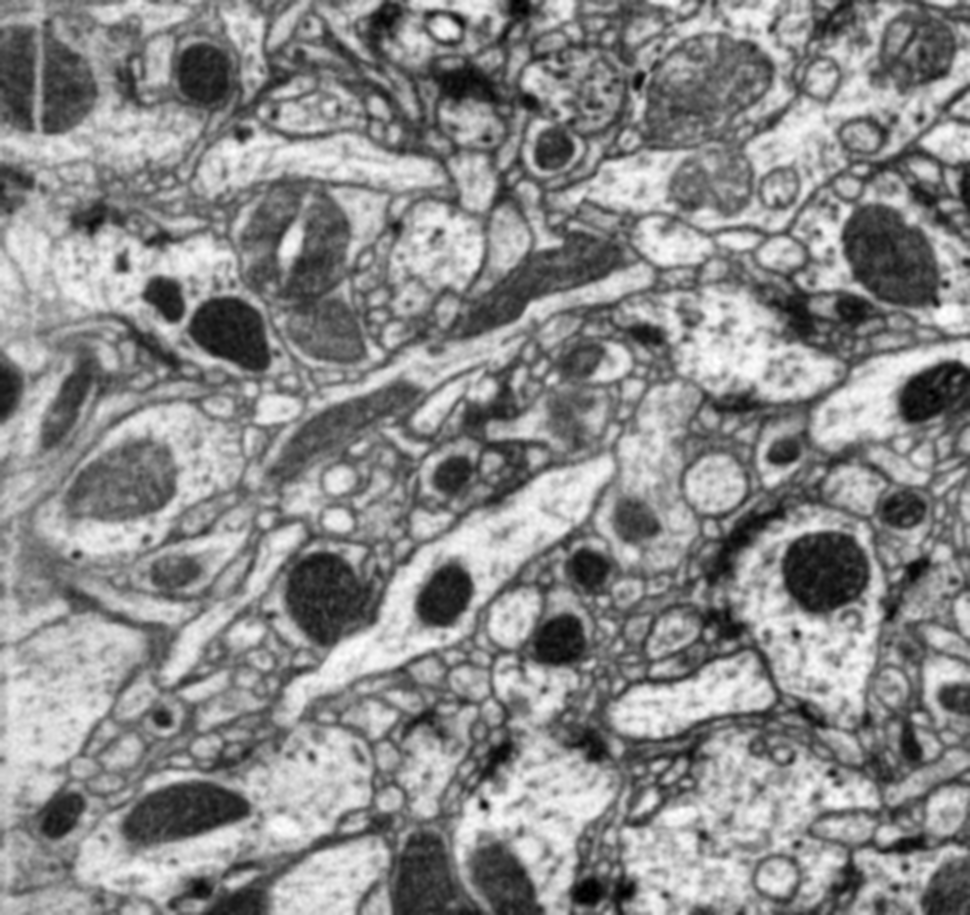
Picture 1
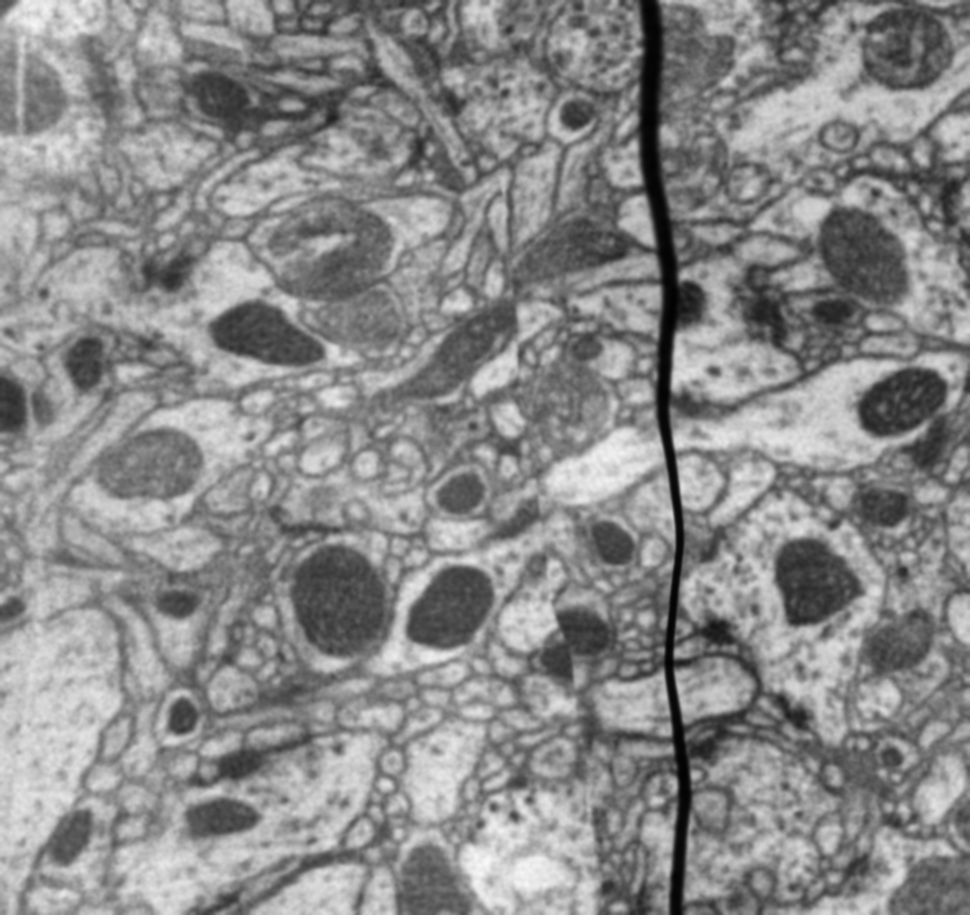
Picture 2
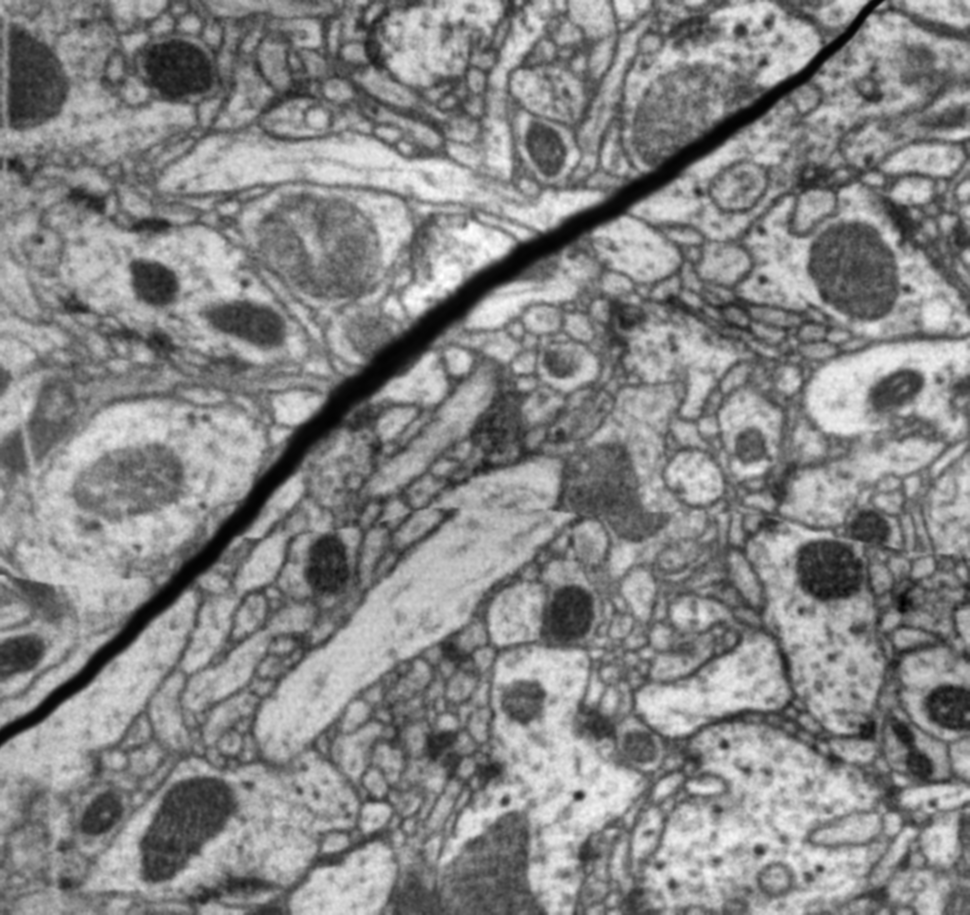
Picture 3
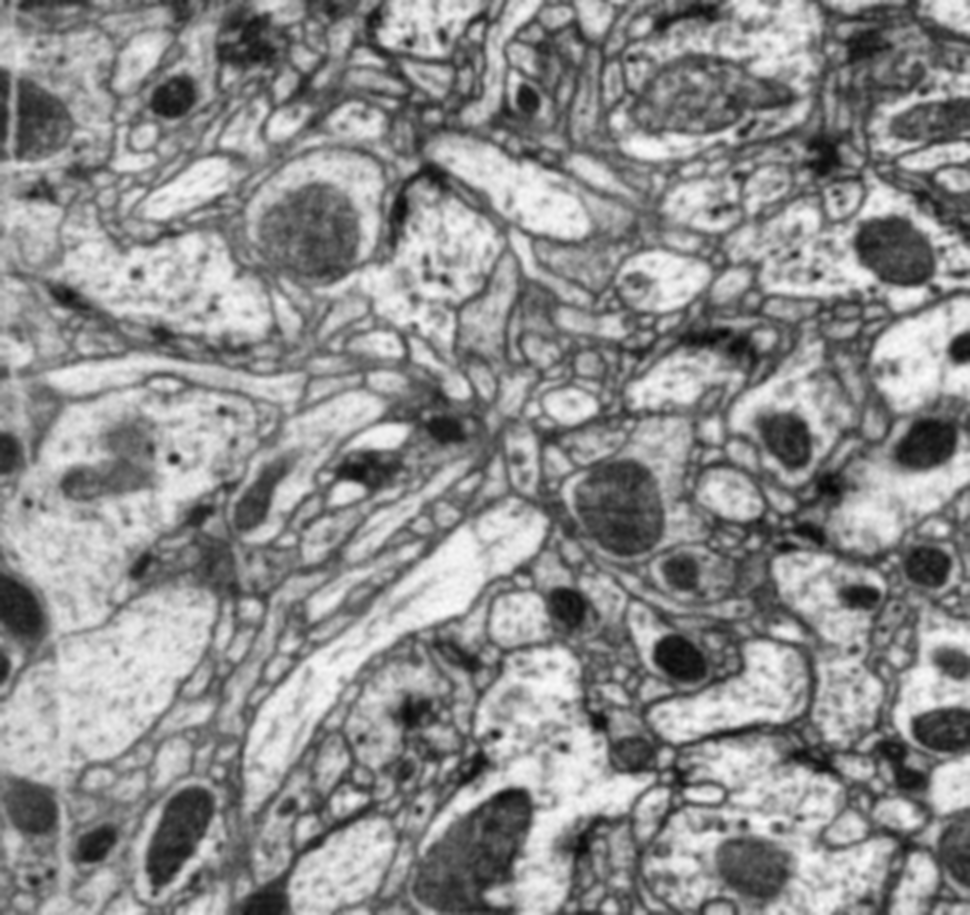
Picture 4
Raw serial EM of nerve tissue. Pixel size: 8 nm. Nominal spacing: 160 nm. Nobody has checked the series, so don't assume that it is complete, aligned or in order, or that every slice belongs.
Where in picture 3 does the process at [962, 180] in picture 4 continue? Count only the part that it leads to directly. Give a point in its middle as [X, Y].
[918, 191]

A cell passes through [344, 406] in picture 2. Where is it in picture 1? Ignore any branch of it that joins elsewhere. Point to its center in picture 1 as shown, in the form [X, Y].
[281, 408]

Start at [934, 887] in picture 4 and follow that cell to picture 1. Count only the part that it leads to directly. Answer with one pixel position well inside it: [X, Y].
[944, 811]

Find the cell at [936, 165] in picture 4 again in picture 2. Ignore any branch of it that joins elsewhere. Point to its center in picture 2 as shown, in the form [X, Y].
[963, 134]

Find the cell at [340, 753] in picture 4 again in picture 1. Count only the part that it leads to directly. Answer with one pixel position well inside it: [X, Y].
[374, 718]

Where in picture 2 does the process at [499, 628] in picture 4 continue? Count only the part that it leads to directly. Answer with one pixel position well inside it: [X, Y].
[540, 611]

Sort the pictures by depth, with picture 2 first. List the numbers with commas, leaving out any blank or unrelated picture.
2, 1, 3, 4

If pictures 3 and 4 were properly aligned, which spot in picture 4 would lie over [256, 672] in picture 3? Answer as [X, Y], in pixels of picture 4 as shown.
[260, 672]

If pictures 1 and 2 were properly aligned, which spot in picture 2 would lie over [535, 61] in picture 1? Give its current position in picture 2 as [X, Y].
[554, 16]

